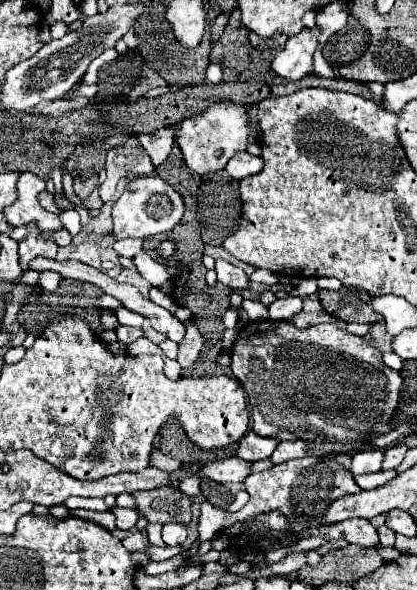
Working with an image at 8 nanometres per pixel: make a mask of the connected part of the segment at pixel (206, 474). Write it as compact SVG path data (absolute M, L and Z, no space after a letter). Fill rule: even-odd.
M227 457L213 463L197 465L195 475L199 479L209 479L209 481L219 481L219 483L243 481L249 475L249 463L245 463L239 457Z

